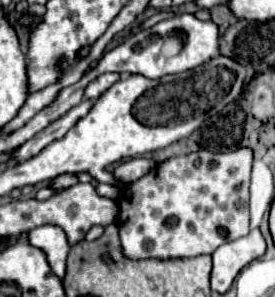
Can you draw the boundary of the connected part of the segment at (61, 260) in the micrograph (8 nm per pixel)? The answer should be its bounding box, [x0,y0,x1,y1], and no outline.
[28,224,70,278]

